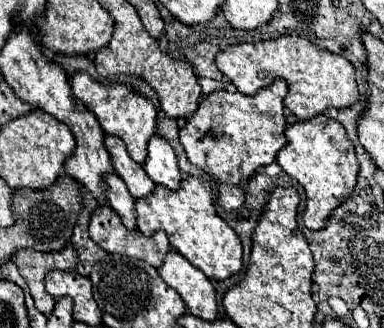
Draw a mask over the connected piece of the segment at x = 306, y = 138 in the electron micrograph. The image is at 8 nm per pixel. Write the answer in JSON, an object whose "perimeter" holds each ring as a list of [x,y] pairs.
{"perimeter":[[[323,114],[309,120],[299,120],[285,130],[287,144],[277,154],[277,164],[295,178],[305,188],[305,212],[303,222],[309,230],[319,230],[325,224],[325,218],[341,204],[355,188],[359,162],[355,148],[345,134],[345,128]]]}

